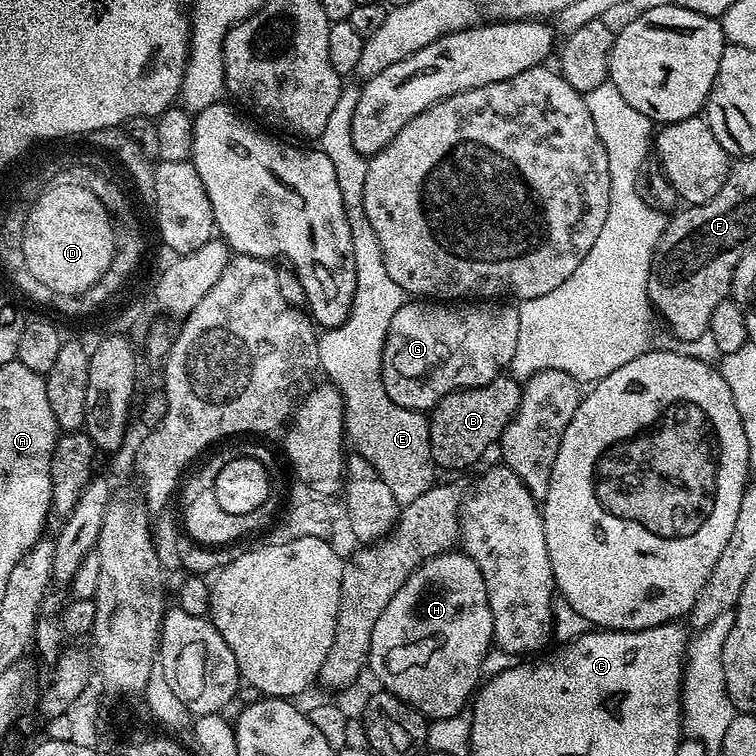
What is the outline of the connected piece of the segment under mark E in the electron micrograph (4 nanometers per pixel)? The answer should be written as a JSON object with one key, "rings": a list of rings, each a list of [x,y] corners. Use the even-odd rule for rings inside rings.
{"rings":[[[362,214],[353,215],[350,219],[350,242],[354,242],[354,270],[356,271],[356,289],[354,290],[354,302],[350,314],[346,318],[346,322],[342,322],[339,328],[335,330],[324,330],[319,333],[318,343],[320,346],[320,363],[319,367],[324,368],[327,379],[332,387],[338,389],[340,397],[344,399],[344,426],[346,436],[349,441],[356,443],[355,451],[367,459],[378,470],[378,474],[386,482],[386,486],[390,486],[390,490],[394,494],[397,505],[403,506],[414,502],[414,498],[418,498],[418,494],[422,494],[426,490],[430,490],[433,484],[438,480],[438,469],[432,463],[432,451],[430,450],[430,438],[428,437],[428,416],[423,411],[415,408],[403,408],[398,406],[390,398],[390,394],[386,394],[386,386],[382,382],[382,358],[384,357],[384,343],[386,342],[386,334],[390,330],[390,322],[394,322],[394,314],[398,314],[398,310],[402,310],[402,306],[406,303],[406,294],[402,290],[402,286],[398,286],[398,282],[394,282],[394,278],[390,278],[390,274],[386,271],[386,262],[382,258],[382,246],[378,246],[378,237],[374,235],[374,229],[370,227],[370,222]]]}

